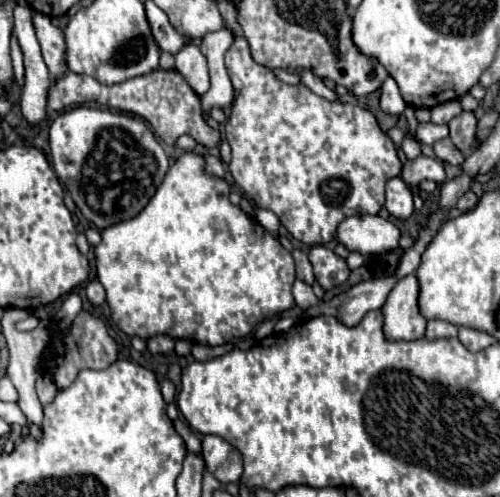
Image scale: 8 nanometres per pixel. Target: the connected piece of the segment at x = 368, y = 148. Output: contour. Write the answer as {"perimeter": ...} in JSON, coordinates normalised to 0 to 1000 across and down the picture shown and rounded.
{"perimeter":[[[470,74],[462,99],[450,107],[450,131],[474,183],[462,231],[450,247],[450,276],[466,304],[458,344],[494,400],[546,425],[594,485],[622,497],[662,489],[674,453],[694,437],[758,429],[770,408],[770,368],[802,348],[802,324],[786,284],[758,260],[738,219],[654,203],[610,171],[562,167],[542,139],[506,123],[486,74]]]}

